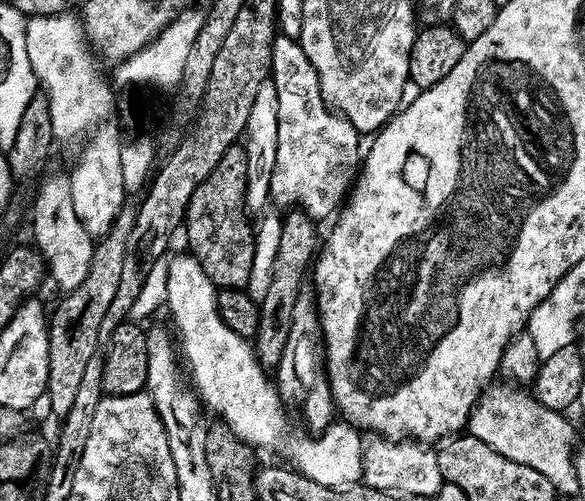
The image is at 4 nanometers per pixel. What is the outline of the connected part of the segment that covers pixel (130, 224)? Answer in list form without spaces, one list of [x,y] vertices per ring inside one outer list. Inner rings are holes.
[[[125,206],[118,210],[110,230],[95,241],[90,258],[90,271],[84,281],[74,290],[63,293],[59,297],[60,305],[53,312],[51,309],[48,320],[48,374],[45,393],[50,398],[53,419],[63,419],[74,406],[75,394],[82,382],[87,363],[100,348],[98,330],[101,329],[102,318],[117,293],[128,236],[134,229],[138,212],[136,206]]]

